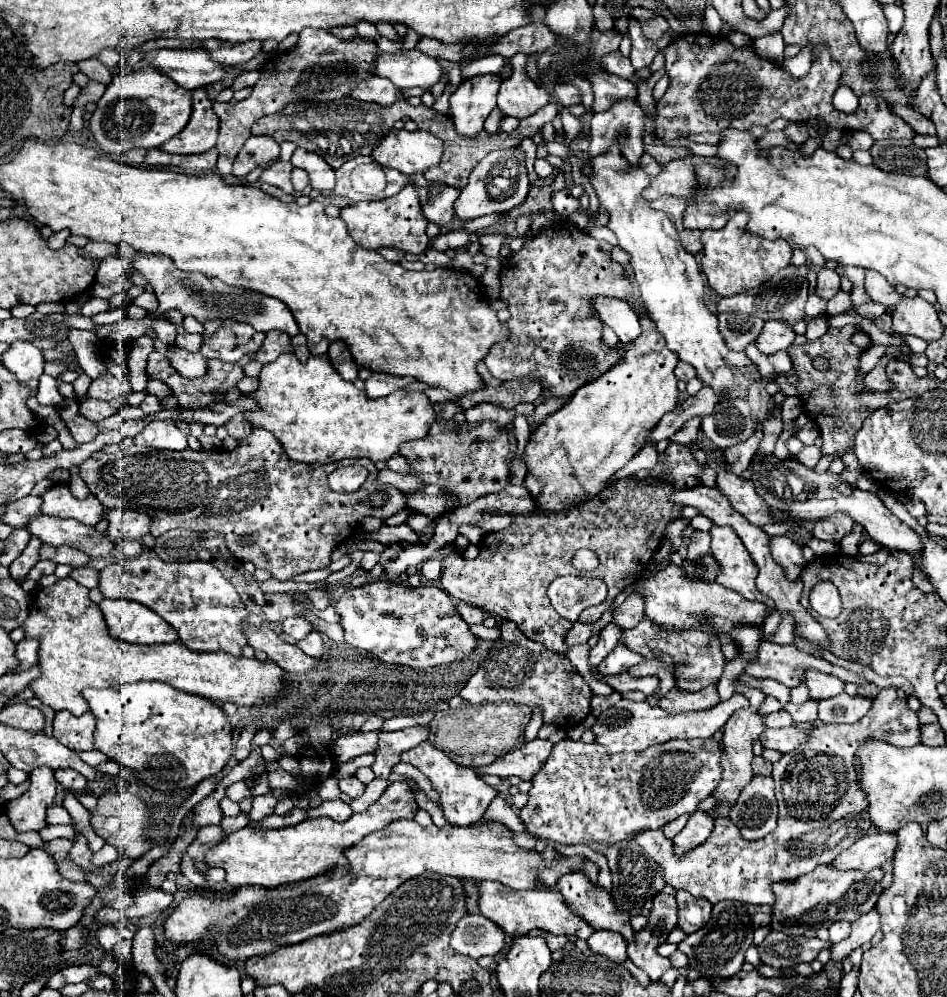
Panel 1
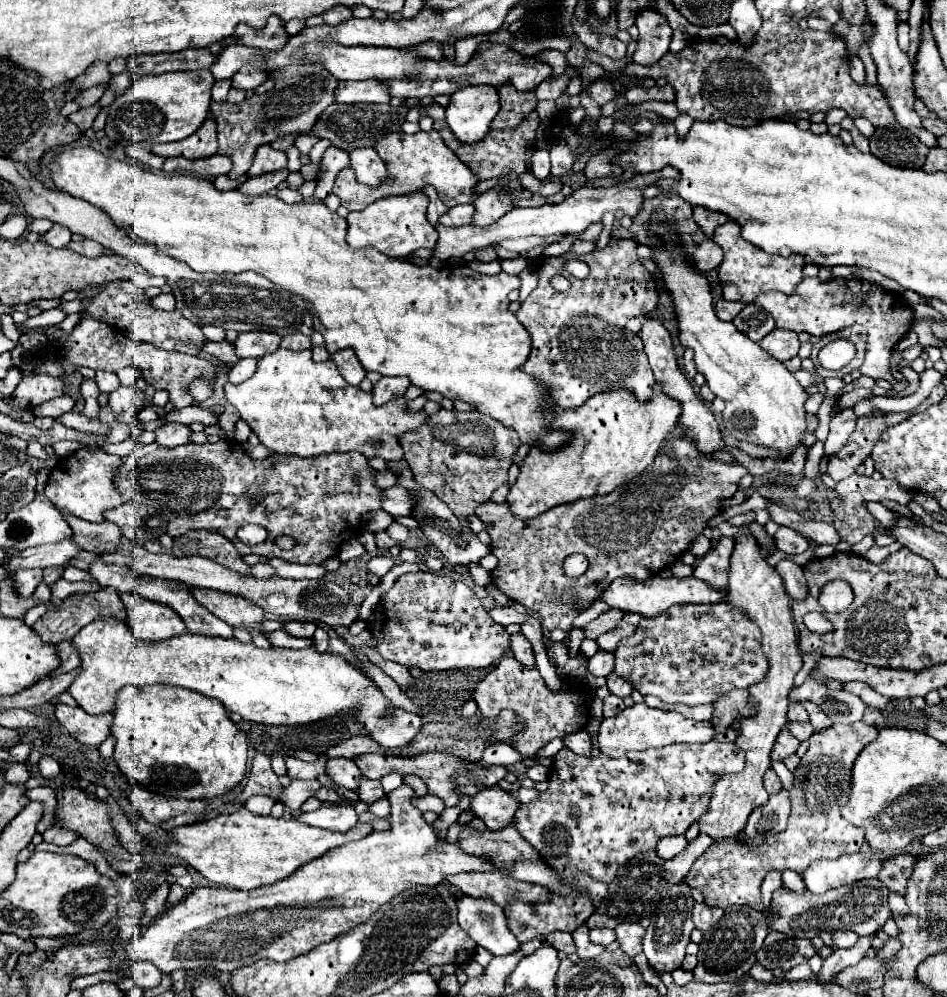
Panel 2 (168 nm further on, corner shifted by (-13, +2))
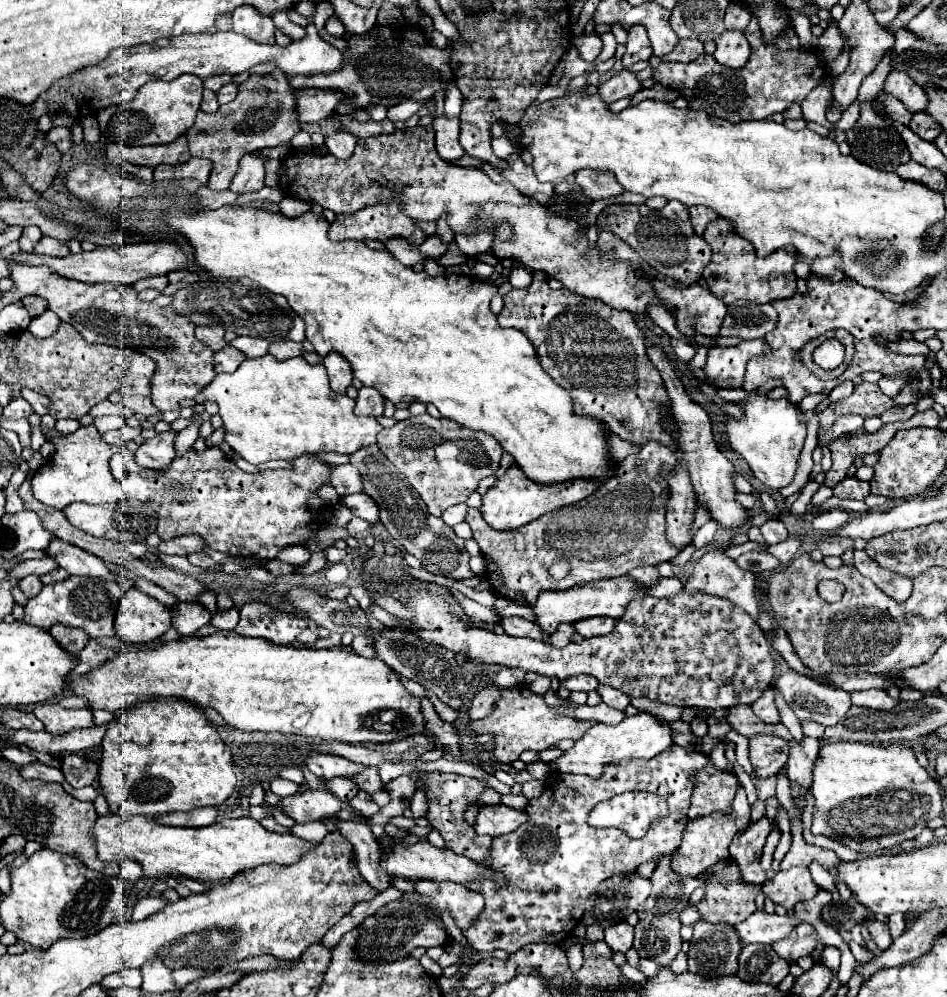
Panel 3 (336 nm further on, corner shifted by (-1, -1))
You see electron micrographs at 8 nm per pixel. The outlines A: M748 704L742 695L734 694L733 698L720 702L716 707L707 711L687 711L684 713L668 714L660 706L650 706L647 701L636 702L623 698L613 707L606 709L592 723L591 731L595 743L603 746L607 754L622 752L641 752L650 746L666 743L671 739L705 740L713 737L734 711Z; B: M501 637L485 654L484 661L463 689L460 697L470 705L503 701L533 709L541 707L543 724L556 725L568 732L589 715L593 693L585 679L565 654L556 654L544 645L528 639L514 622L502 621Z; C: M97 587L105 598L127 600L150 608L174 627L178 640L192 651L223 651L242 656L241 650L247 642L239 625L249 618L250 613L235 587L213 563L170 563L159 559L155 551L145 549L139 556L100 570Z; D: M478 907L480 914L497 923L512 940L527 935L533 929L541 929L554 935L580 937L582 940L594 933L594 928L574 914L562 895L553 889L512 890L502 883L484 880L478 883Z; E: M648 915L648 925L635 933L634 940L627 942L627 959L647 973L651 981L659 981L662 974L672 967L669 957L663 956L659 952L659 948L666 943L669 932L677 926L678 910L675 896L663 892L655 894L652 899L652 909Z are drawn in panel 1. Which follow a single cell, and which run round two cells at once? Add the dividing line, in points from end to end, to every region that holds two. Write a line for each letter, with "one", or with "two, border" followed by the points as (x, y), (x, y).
A: one
B: one
C: one
D: one
E: one

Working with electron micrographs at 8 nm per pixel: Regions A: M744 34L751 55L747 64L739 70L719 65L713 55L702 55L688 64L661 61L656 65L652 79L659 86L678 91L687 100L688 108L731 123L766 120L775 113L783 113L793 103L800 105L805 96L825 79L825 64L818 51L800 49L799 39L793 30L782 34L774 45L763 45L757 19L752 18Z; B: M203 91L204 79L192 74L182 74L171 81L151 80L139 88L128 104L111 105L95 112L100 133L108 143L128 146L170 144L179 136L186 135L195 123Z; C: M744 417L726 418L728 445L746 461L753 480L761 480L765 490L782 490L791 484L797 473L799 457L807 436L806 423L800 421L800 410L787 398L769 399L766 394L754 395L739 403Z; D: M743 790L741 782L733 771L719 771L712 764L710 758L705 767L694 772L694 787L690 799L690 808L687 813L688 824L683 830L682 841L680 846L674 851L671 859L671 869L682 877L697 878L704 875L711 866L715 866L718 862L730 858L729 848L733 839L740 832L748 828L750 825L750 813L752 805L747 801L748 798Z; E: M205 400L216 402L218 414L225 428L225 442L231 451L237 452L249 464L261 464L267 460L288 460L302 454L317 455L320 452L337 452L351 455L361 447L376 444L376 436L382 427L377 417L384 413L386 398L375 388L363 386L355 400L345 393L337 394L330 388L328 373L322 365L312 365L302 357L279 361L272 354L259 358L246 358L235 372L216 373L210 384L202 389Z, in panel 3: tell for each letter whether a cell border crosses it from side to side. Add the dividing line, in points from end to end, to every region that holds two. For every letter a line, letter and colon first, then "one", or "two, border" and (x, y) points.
A: one
B: one
C: one
D: two, border (741, 786), (731, 800), (729, 813), (715, 811), (708, 815), (695, 816), (688, 821)
E: two, border (354, 400), (353, 412), (355, 414), (371, 415), (375, 419)

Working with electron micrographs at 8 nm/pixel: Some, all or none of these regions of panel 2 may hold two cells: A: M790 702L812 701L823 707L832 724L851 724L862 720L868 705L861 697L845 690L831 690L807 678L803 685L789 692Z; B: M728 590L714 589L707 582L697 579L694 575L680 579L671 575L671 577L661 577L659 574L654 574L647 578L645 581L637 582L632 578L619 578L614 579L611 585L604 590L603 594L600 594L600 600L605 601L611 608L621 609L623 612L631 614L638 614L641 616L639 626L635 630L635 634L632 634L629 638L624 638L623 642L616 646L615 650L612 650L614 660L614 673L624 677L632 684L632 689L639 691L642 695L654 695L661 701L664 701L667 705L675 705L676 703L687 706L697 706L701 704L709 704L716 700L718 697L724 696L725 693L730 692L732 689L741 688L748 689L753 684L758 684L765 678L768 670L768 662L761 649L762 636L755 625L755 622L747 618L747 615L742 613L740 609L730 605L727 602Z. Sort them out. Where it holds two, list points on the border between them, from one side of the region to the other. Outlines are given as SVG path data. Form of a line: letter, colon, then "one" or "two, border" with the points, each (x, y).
A: one
B: two, border (726, 602), (672, 604), (656, 617), (641, 618)

